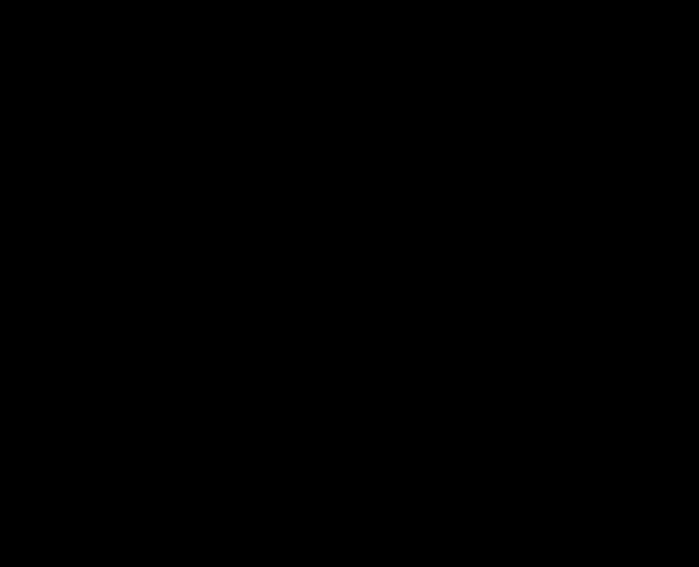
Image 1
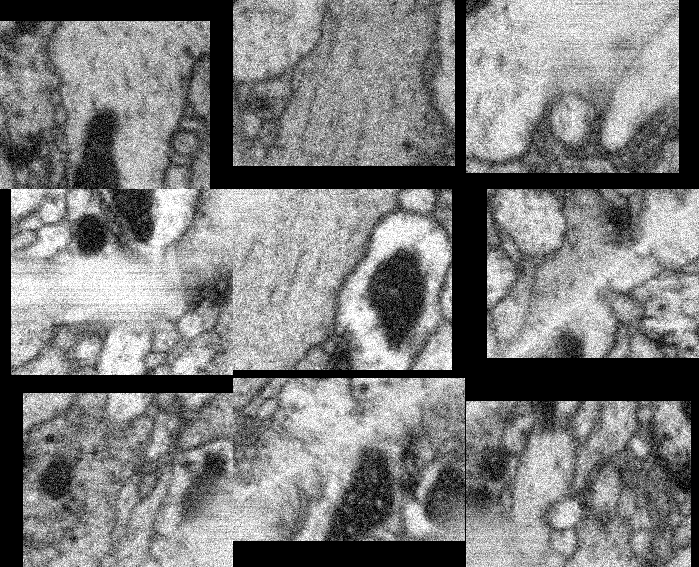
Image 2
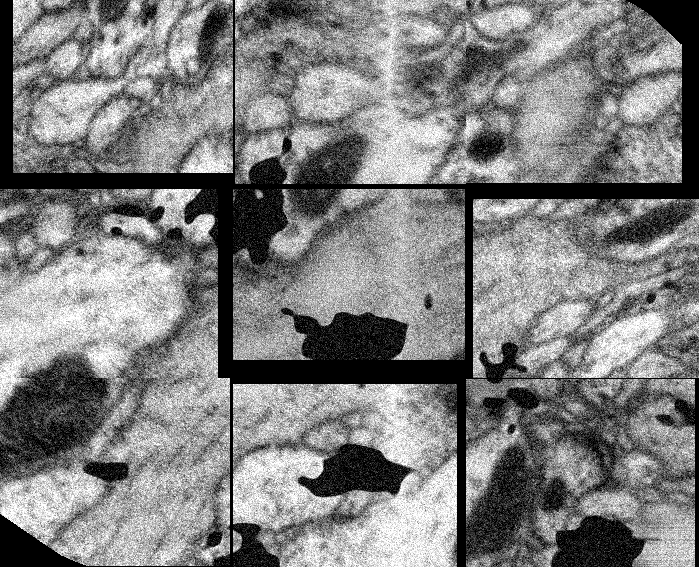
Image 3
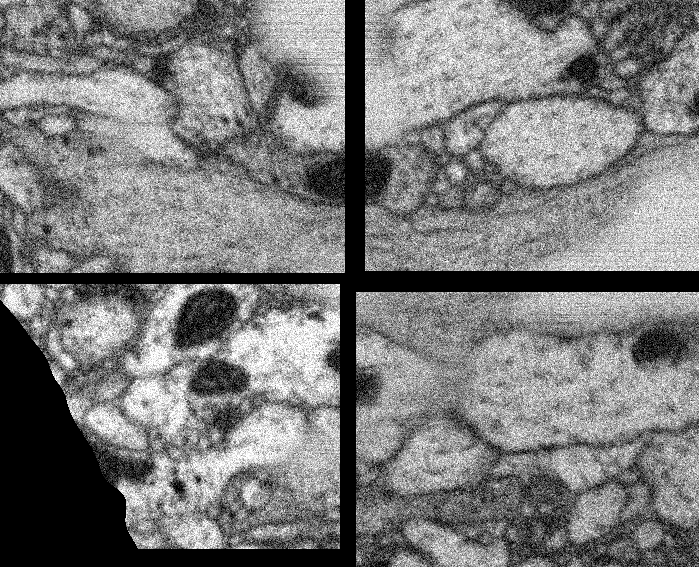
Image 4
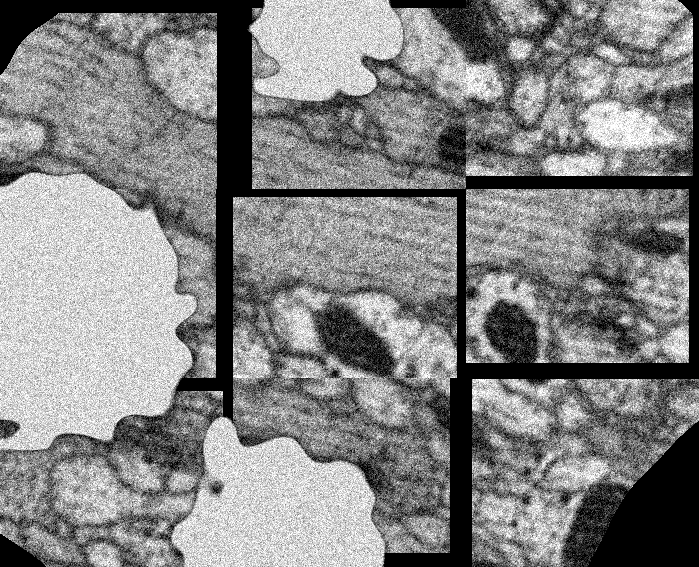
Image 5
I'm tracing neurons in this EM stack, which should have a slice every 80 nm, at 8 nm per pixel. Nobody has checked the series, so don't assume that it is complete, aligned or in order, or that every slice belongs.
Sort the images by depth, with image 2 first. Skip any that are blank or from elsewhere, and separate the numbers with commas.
2, 3, 5, 4

